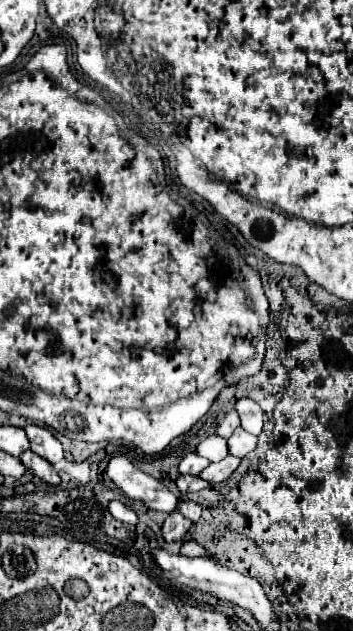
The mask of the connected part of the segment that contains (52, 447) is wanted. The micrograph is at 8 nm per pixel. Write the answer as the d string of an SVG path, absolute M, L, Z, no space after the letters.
M31 424L31 426L25 428L25 434L27 434L29 442L31 442L31 450L35 454L39 454L41 458L45 458L47 462L57 464L63 458L63 446L61 446L61 442L47 428Z

